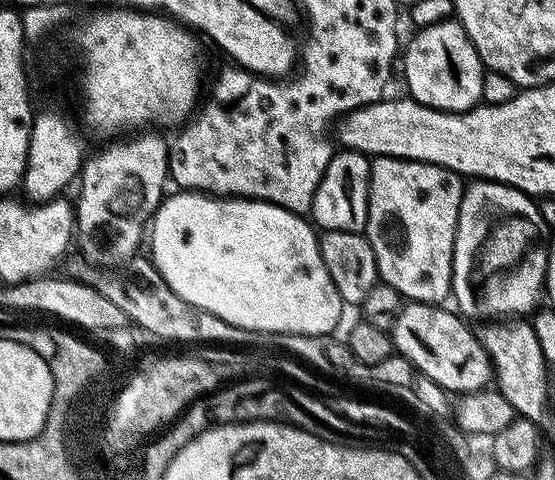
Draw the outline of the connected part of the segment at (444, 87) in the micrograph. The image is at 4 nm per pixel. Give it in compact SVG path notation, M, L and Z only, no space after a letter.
M447 20L440 24L423 26L417 33L418 35L407 46L405 43L404 53L400 58L400 70L402 66L402 74L406 77L406 86L410 89L407 90L409 97L428 108L447 110L453 114L462 114L465 110L470 110L473 106L479 105L482 102L484 67L476 48L468 40L464 28L457 20Z

